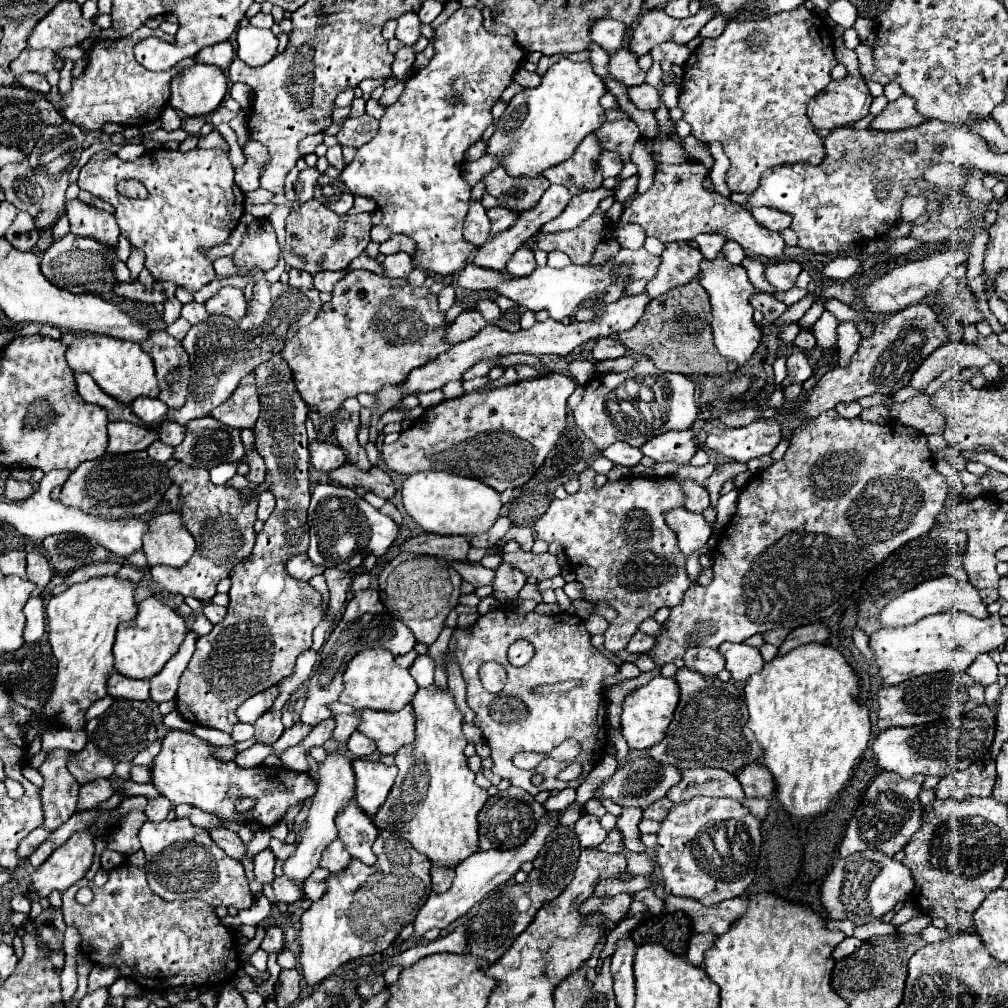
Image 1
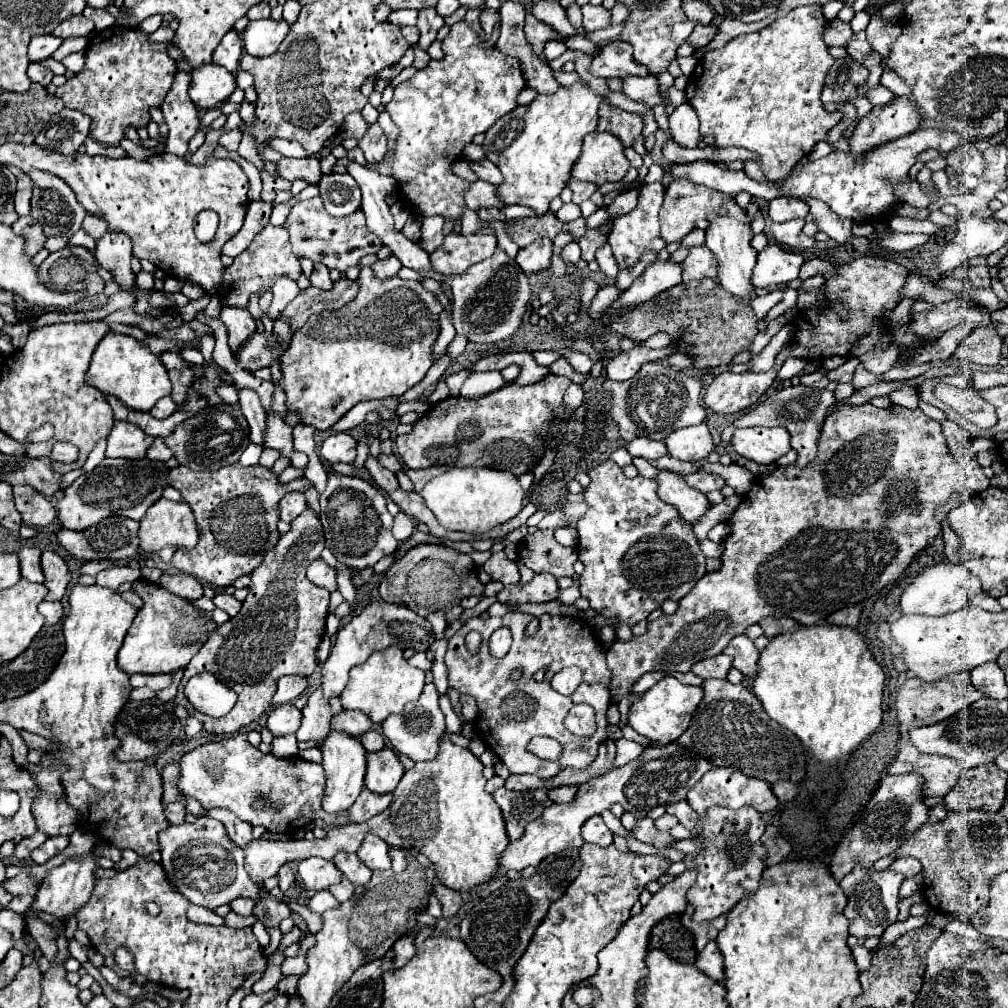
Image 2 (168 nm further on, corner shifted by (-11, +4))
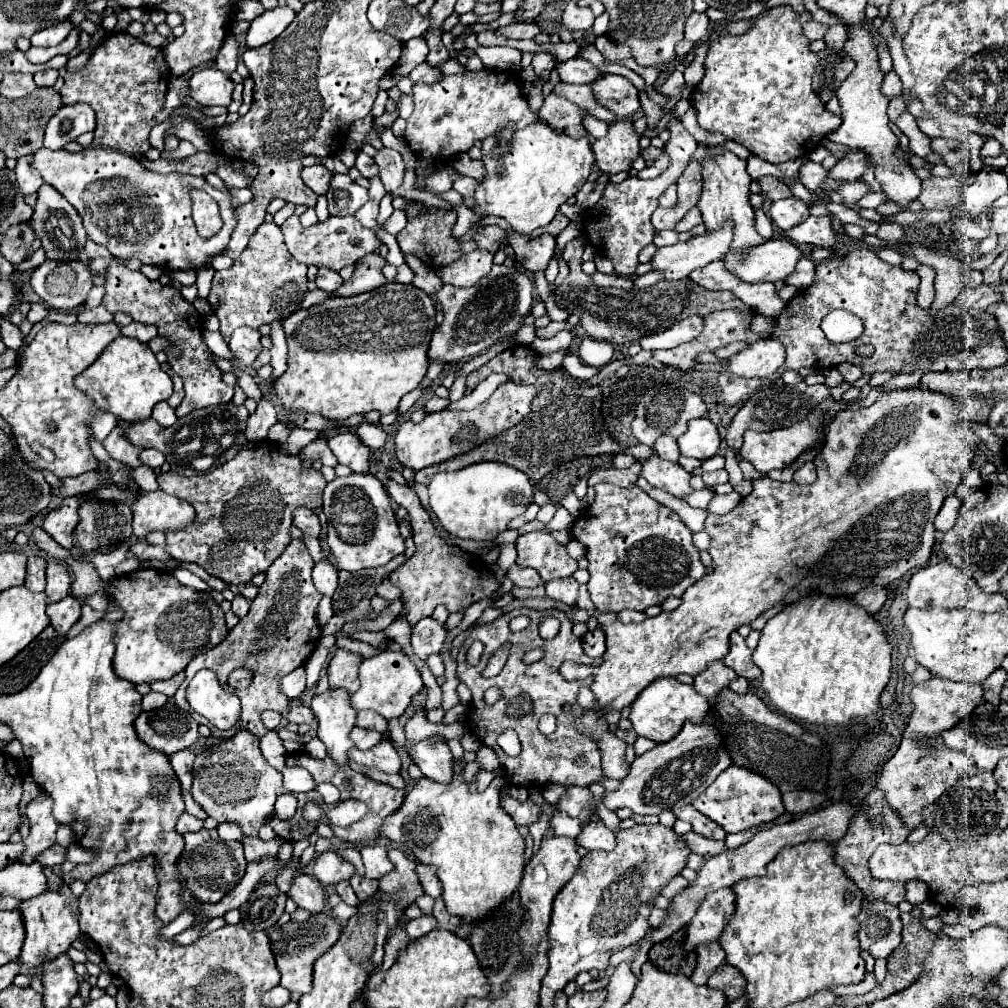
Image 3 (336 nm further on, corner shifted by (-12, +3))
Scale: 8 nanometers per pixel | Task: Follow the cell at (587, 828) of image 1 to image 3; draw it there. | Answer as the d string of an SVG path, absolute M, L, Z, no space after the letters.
M592 817L590 823L584 825L580 833L580 845L588 851L602 849L602 851L612 851L616 847L616 837L610 829L604 827L604 823L598 817Z

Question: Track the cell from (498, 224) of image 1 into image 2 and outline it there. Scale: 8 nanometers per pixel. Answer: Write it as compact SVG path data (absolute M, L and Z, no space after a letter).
M483 180L471 182L469 190L465 192L465 204L471 206L473 210L477 210L477 208L489 208L489 206L503 208L503 204L499 204L499 198L495 196L495 186L487 184Z

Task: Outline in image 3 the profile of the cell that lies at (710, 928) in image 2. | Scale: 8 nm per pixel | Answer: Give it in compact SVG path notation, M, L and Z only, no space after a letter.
M712 941L708 945L700 945L698 947L698 963L696 963L696 969L692 973L692 981L696 985L706 985L708 977L716 971L718 965L722 965L726 959L724 955L724 949L720 947L720 943Z

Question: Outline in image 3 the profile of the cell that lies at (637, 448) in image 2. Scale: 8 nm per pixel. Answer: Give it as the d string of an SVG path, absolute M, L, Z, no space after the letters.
M664 435L664 437L658 437L658 439L656 439L654 453L656 453L660 459L668 459L668 461L678 461L678 457L680 457L678 443L676 443L676 439L670 437L670 435Z

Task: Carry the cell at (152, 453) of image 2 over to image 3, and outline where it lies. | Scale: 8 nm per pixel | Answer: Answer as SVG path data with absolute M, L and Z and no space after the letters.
M144 449L144 451L140 453L140 461L142 461L144 465L152 467L152 469L158 469L158 467L162 467L162 463L164 463L164 455L162 455L158 449Z

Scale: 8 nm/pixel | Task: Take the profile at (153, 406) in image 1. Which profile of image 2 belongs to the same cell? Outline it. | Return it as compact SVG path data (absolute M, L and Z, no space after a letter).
M165 396L165 398L161 398L161 400L151 408L151 414L153 414L155 418L165 418L165 416L171 416L175 410L177 410L177 406L175 406L175 402L171 400L171 396Z

